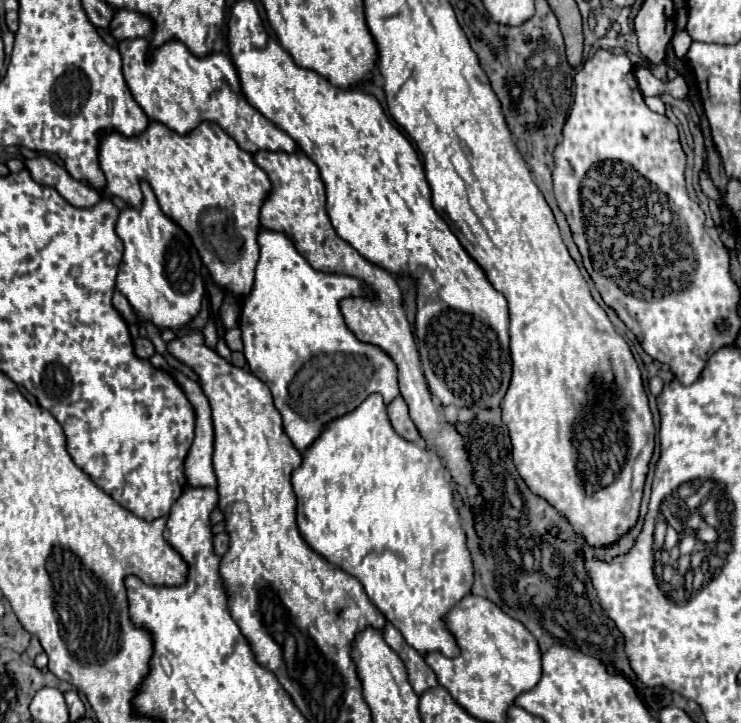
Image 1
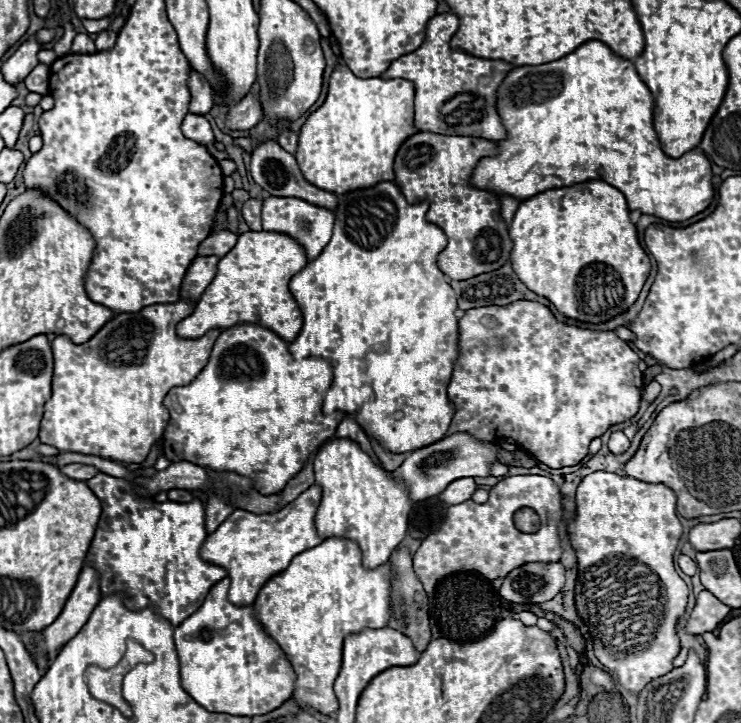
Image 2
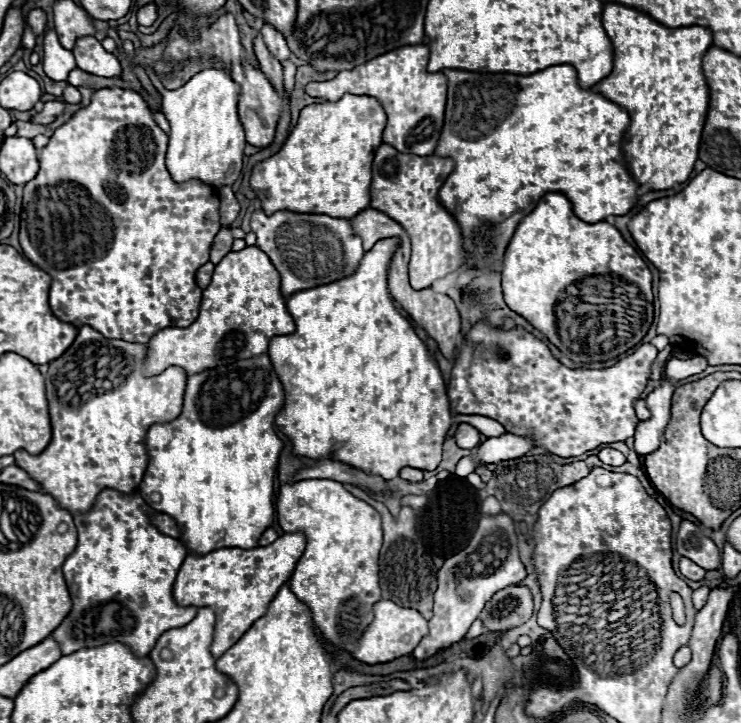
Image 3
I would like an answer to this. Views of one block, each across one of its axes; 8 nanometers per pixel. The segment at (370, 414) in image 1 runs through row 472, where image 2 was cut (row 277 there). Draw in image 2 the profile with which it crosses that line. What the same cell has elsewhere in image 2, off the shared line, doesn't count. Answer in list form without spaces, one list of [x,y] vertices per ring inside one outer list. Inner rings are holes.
[[[378,182],[370,188],[358,188],[358,190],[350,190],[346,194],[340,194],[338,208],[334,210],[336,222],[334,222],[332,240],[320,252],[320,256],[310,260],[290,280],[290,292],[298,300],[300,310],[304,314],[304,326],[302,326],[300,334],[296,336],[296,340],[290,342],[290,354],[294,358],[320,356],[320,358],[332,360],[334,364],[332,386],[324,398],[322,412],[332,414],[332,412],[340,410],[344,414],[352,414],[370,436],[374,436],[386,450],[396,452],[396,454],[414,452],[414,450],[420,450],[424,446],[430,446],[430,444],[442,440],[446,436],[452,416],[456,412],[454,404],[446,396],[446,386],[452,378],[454,364],[458,360],[458,318],[454,314],[458,304],[456,304],[456,294],[450,286],[450,278],[446,274],[442,274],[440,268],[436,266],[436,256],[446,248],[448,238],[442,232],[442,228],[438,228],[436,224],[430,224],[426,220],[426,212],[428,212],[428,200],[424,200],[420,204],[408,204],[396,182]]]

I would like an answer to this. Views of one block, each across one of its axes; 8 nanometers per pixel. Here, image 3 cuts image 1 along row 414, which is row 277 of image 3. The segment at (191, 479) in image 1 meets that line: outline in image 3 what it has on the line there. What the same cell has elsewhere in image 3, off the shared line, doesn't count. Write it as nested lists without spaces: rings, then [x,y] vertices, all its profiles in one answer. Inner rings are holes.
[[[206,262],[206,264],[196,272],[196,284],[198,284],[200,288],[206,288],[206,286],[210,284],[212,272],[214,272],[214,264],[212,264],[212,262]]]

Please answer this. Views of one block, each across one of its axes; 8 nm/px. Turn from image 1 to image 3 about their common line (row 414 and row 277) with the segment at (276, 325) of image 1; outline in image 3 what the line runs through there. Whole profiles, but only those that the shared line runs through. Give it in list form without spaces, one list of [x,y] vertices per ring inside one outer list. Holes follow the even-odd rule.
[[[256,210],[252,214],[252,232],[258,236],[256,246],[262,248],[278,268],[284,296],[354,274],[364,256],[362,240],[354,236],[350,222],[326,214],[274,212],[272,216],[266,216],[262,210]]]

